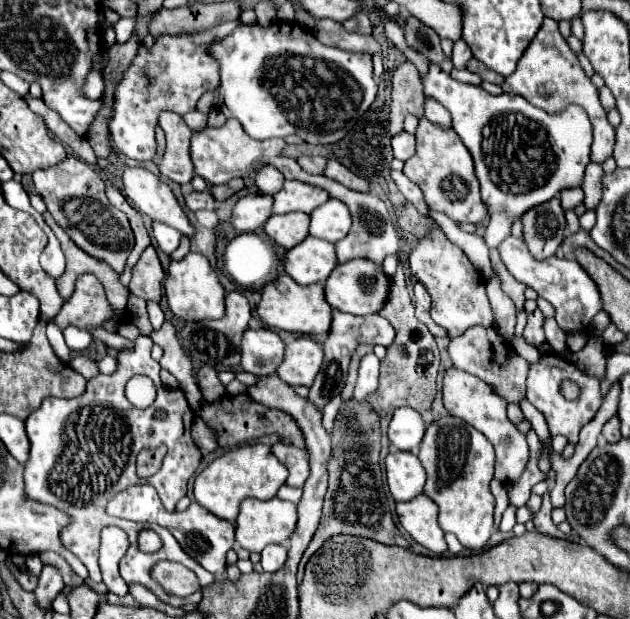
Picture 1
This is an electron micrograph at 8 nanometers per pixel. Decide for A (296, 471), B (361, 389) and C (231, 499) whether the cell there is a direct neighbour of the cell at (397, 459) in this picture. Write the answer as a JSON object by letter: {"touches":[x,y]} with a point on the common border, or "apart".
{"A":"apart","B":"apart","C":"apart"}

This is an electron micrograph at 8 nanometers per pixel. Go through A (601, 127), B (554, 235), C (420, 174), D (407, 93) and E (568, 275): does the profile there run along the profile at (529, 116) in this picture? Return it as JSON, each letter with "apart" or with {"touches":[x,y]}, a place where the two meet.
{"A":{"touches":[557,111]},"B":{"touches":[538,206]},"C":{"touches":[473,168]},"D":{"touches":[423,86]},"E":{"touches":[503,240]}}

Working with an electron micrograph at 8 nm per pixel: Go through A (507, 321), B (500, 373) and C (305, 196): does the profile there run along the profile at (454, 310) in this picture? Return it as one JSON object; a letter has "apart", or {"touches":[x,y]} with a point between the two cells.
{"A":{"touches":[489,303]},"B":{"touches":[472,326]},"C":"apart"}

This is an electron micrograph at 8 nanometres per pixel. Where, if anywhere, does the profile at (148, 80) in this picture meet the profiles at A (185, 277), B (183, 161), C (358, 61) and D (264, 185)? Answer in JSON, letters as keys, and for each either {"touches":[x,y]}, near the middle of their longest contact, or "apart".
{"A":"apart","B":{"touches":[167,110]},"C":{"touches":[216,57]},"D":"apart"}

